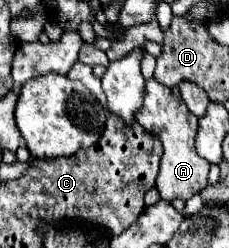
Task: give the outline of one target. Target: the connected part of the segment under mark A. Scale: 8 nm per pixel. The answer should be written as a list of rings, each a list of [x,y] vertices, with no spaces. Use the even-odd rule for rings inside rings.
[[[148,79],[144,89],[144,105],[136,111],[136,121],[148,133],[156,135],[164,145],[164,155],[160,161],[160,173],[156,181],[162,199],[172,201],[178,197],[186,201],[208,185],[206,179],[210,163],[206,163],[206,159],[202,159],[194,147],[194,139],[198,133],[198,119],[190,115],[188,107],[182,103],[180,97],[176,97],[168,87],[162,87],[156,79]]]

